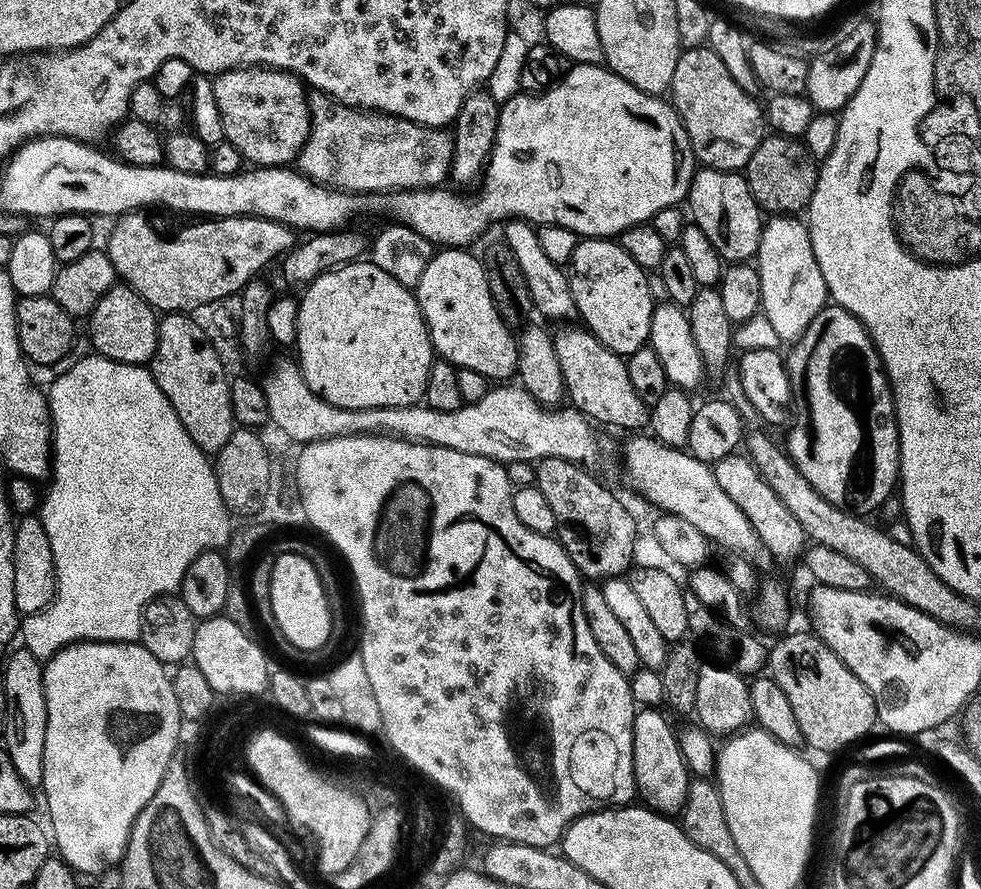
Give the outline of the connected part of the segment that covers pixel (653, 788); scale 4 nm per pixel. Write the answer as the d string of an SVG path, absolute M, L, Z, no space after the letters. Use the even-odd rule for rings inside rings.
M641 707L632 720L632 757L636 791L639 799L652 811L680 814L687 800L690 771L679 746L677 729L672 729L660 711L659 707Z

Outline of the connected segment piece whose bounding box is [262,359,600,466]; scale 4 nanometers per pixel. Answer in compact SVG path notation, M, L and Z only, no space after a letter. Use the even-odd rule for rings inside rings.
M295 359L280 360L265 376L262 376L266 402L270 406L269 421L287 434L289 441L303 446L315 440L325 440L335 436L399 436L402 440L412 440L416 444L446 446L450 450L462 450L462 454L478 454L491 460L509 462L526 460L539 462L557 456L581 466L593 466L600 460L600 436L595 432L593 421L584 413L571 406L548 407L539 404L525 388L513 386L489 387L488 393L478 402L464 404L458 410L434 410L423 402L406 406L378 406L377 408L339 408L326 402L306 386L306 378L300 373Z

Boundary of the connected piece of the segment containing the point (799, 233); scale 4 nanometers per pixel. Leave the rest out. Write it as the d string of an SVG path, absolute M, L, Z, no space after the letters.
M769 215L764 220L754 267L762 278L762 314L775 329L782 342L796 340L810 326L814 314L829 303L828 287L818 270L808 225L795 215Z

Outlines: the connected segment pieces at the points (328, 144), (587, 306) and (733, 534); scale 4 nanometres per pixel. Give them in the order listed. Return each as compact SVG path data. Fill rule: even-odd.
M312 90L308 92L308 109L312 115L312 125L308 141L302 146L298 157L299 171L303 172L310 180L315 180L318 184L326 184L329 188L339 188L342 192L358 192L361 194L371 194L373 192L406 192L409 188L435 188L443 185L449 179L452 170L452 159L456 153L456 144L452 140L451 131L440 128L427 128L424 124L419 124L416 120L407 120L404 116L391 116L388 112L363 112L360 108L351 108L348 104L343 104L340 100L335 100L335 95L324 90Z
M599 236L577 239L568 272L576 316L584 319L583 327L609 350L625 358L648 344L654 305L650 286L646 286L647 277L648 272L615 239Z
M632 434L624 444L624 472L628 480L661 513L686 518L713 542L722 544L733 557L749 560L758 570L774 564L770 550L764 548L760 535L750 526L746 514L734 506L730 494L718 486L715 471L694 458L684 448L672 448L651 435Z

